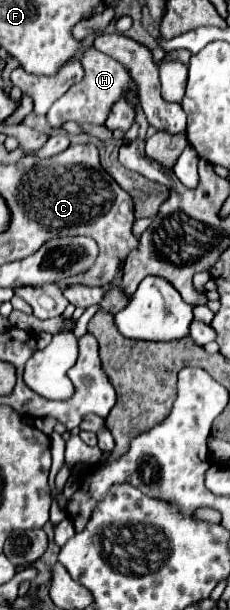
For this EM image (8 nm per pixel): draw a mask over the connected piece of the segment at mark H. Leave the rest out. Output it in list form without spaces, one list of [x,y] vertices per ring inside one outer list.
[[[90,46],[84,50],[80,64],[84,68],[82,82],[74,84],[74,88],[70,88],[46,114],[48,124],[56,130],[70,120],[78,124],[102,126],[110,114],[112,104],[116,104],[118,100],[126,100],[128,92],[132,92],[138,100],[138,84],[134,84],[134,78],[130,76],[130,72],[126,72],[126,66],[118,64],[118,60],[114,60],[112,56],[106,56],[104,52],[98,52],[94,46]]]

